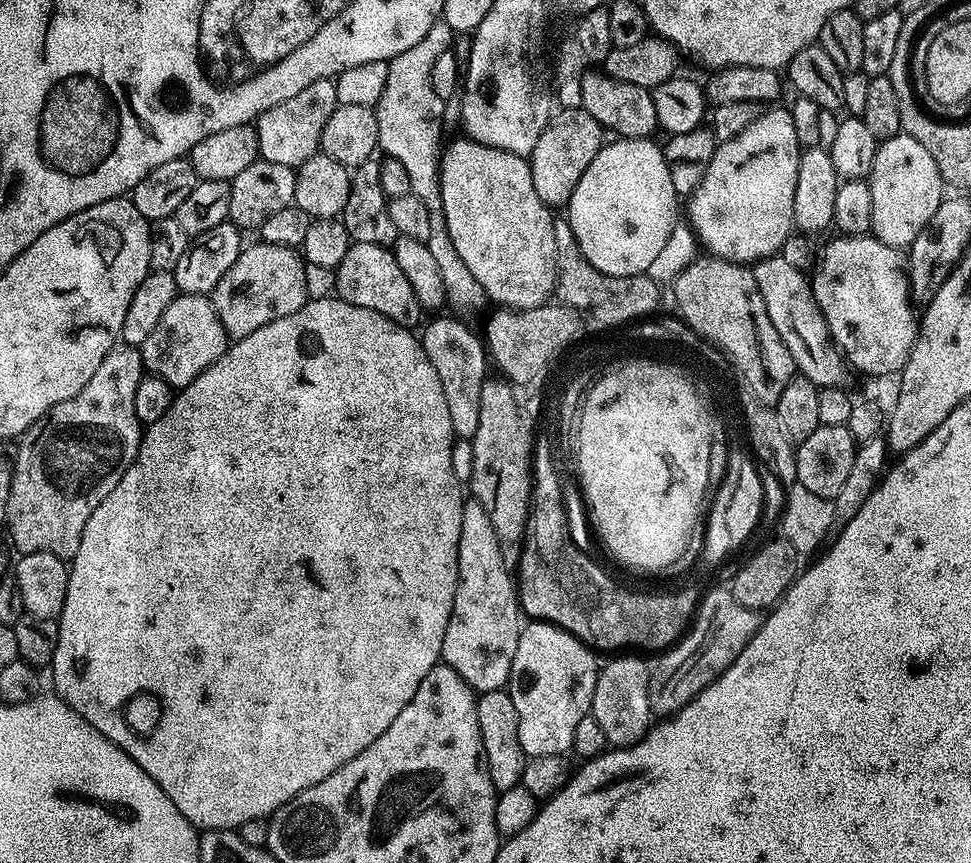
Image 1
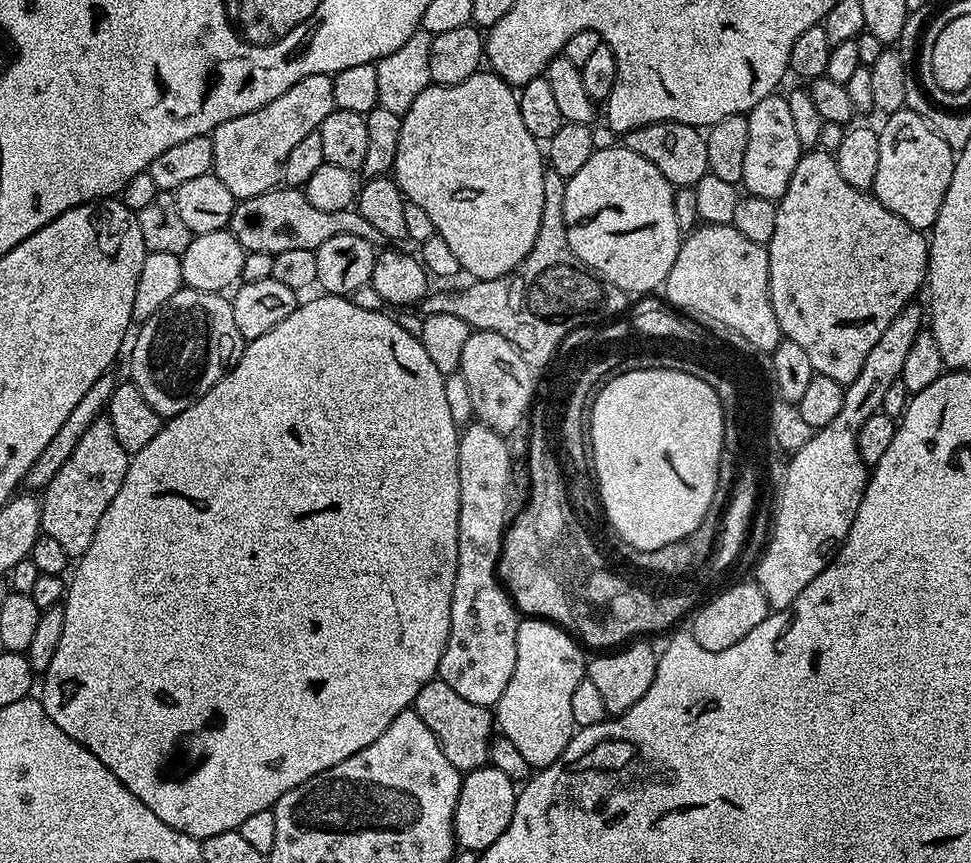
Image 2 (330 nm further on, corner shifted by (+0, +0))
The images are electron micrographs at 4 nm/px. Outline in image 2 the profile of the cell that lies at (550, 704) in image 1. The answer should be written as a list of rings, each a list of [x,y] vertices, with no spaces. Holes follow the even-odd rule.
[[[539,618],[521,619],[516,639],[514,674],[510,674],[510,682],[506,682],[506,690],[502,690],[502,698],[494,706],[494,720],[502,735],[514,742],[514,747],[533,769],[550,767],[572,741],[574,725],[570,701],[578,682],[586,679],[586,656],[580,651],[581,645],[558,624]]]

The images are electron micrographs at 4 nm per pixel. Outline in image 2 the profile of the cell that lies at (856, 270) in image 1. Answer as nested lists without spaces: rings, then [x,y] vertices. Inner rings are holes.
[[[808,150],[801,155],[798,166],[794,166],[794,174],[790,174],[790,186],[786,186],[786,194],[780,197],[777,203],[776,213],[778,219],[774,226],[774,238],[770,238],[770,242],[766,246],[770,266],[768,289],[770,290],[770,302],[774,306],[775,316],[778,317],[778,326],[783,339],[795,342],[804,353],[807,353],[815,375],[834,378],[834,382],[845,386],[852,384],[854,378],[858,378],[858,374],[866,362],[866,354],[870,354],[870,350],[874,350],[874,346],[877,344],[878,338],[882,338],[886,326],[890,326],[890,322],[894,322],[894,318],[898,318],[898,314],[907,304],[913,303],[917,299],[916,291],[919,288],[921,291],[925,287],[928,275],[928,240],[925,233],[919,228],[902,222],[902,218],[898,218],[898,214],[886,210],[886,206],[882,206],[882,202],[878,202],[871,191],[850,186],[850,182],[846,182],[846,178],[842,178],[842,174],[838,174],[835,155],[823,150]]]

